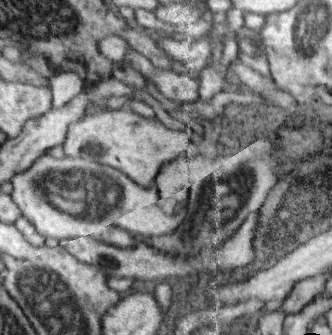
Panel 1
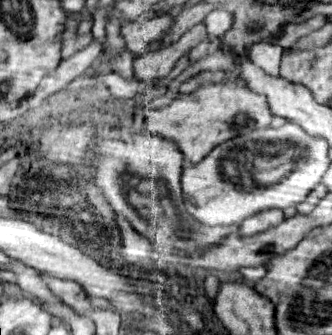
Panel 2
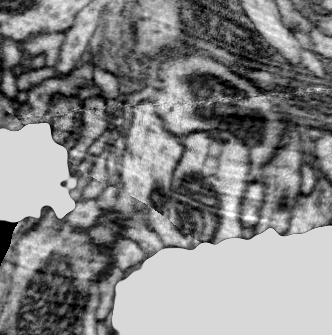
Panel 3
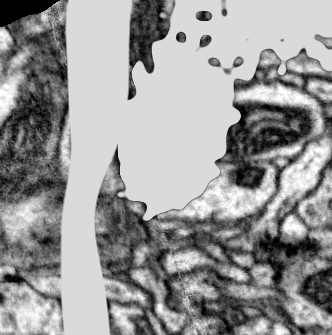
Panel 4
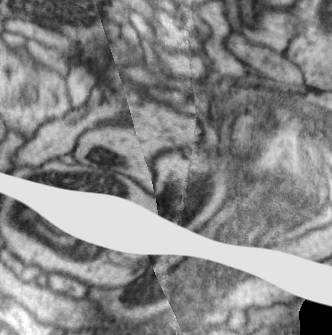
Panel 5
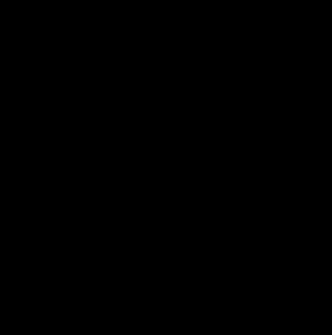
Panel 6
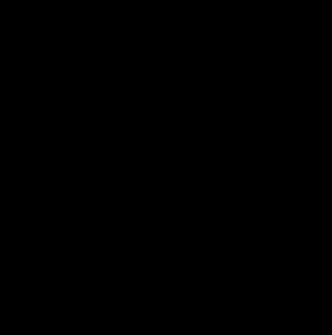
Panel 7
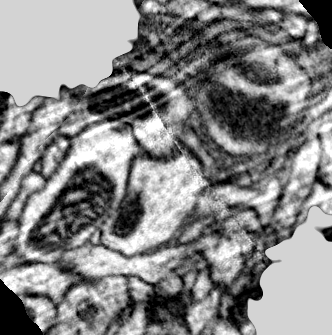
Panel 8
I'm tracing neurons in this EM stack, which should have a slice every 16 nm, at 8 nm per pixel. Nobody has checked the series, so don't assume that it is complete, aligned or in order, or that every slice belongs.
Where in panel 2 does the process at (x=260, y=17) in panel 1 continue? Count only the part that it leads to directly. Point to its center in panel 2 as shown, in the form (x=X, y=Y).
(x=73, y=3)

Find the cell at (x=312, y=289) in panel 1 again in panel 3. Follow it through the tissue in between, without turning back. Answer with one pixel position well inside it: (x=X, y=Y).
(x=292, y=18)

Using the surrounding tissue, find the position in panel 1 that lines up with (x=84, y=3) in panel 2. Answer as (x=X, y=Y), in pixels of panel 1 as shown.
(x=244, y=20)

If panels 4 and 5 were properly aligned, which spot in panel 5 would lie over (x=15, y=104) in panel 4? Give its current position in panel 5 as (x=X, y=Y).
(x=236, y=284)

